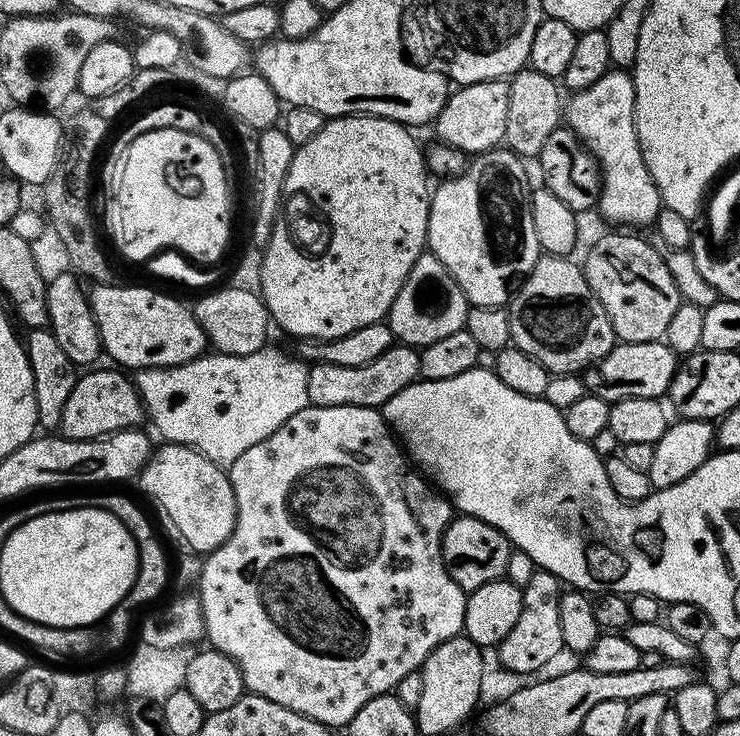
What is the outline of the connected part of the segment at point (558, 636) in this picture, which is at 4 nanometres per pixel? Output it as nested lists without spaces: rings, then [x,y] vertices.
[[[537,570],[526,582],[522,594],[522,614],[518,614],[518,622],[514,622],[514,630],[502,638],[494,655],[508,672],[517,672],[520,676],[528,676],[531,672],[540,672],[559,652],[565,651],[562,642],[562,622],[558,619],[558,602],[562,591],[562,581],[554,574]]]

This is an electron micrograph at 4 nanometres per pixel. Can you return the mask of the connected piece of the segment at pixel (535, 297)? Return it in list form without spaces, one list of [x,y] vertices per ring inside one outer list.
[[[541,255],[536,261],[536,265],[523,277],[520,289],[517,287],[511,293],[506,305],[508,317],[510,318],[510,334],[512,344],[518,350],[530,354],[549,372],[583,373],[584,369],[591,368],[617,344],[616,331],[598,298],[590,290],[590,286],[584,277],[584,269],[579,263],[575,264],[575,259],[566,256]]]

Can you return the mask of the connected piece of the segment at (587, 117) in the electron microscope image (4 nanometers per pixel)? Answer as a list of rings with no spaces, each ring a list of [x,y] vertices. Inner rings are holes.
[[[610,70],[605,76],[598,78],[598,82],[594,82],[592,86],[586,86],[586,90],[571,93],[567,97],[562,116],[567,127],[580,138],[584,147],[591,152],[592,157],[600,165],[602,179],[598,212],[601,212],[608,220],[633,220],[636,224],[655,225],[656,215],[662,207],[660,188],[654,182],[642,158],[642,150],[636,133],[636,95],[631,75],[624,70]]]

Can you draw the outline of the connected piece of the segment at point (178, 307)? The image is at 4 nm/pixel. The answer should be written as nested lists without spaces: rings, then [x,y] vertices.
[[[96,284],[93,292],[87,293],[88,305],[100,331],[100,343],[113,365],[121,369],[143,370],[146,368],[173,368],[205,355],[209,347],[206,334],[196,320],[195,311],[180,300],[155,292],[152,288],[116,288],[112,284]]]

